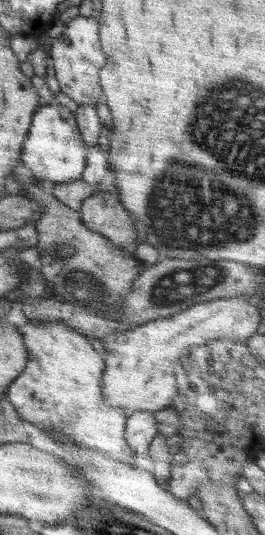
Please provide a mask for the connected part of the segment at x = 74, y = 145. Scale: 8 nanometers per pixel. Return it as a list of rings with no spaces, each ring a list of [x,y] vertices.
[[[51,102],[38,108],[33,116],[29,136],[23,144],[23,164],[33,173],[36,180],[53,185],[75,182],[81,178],[86,165],[85,141],[79,134],[76,116],[65,106]]]

